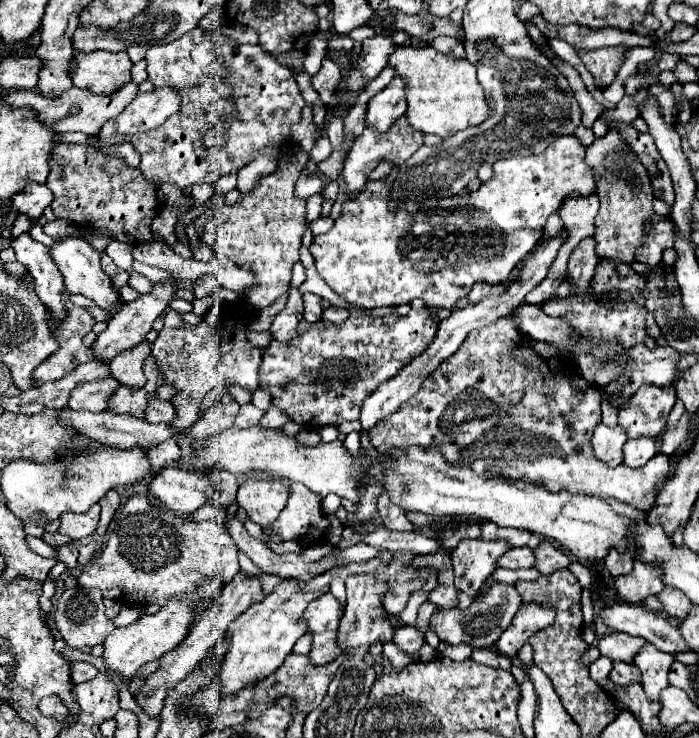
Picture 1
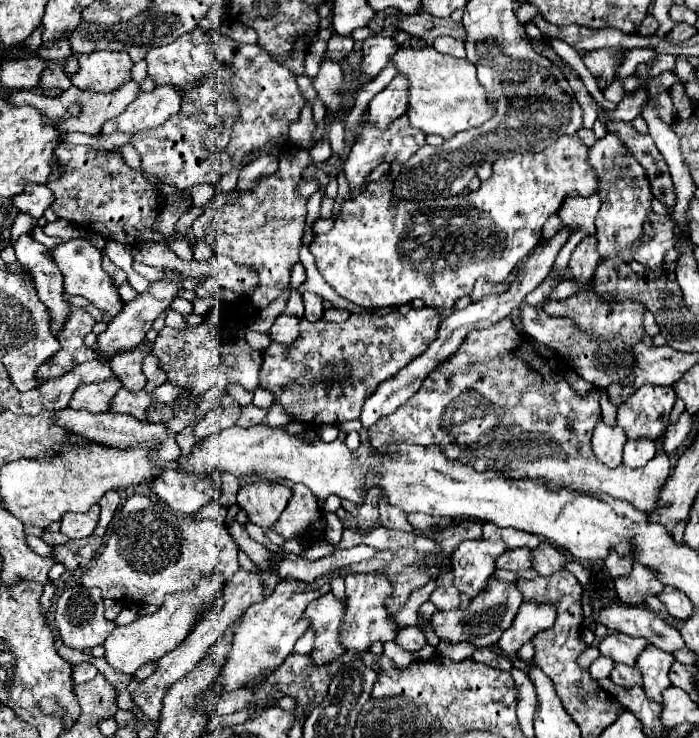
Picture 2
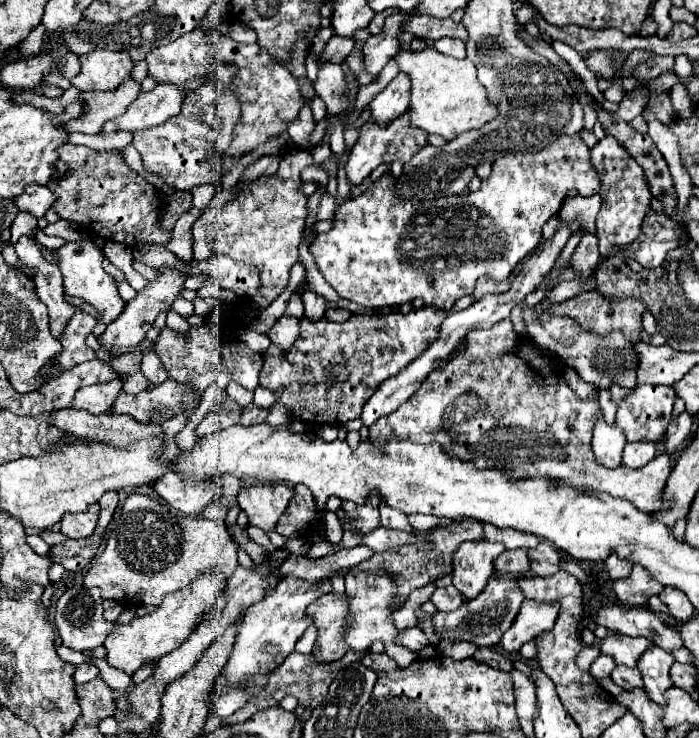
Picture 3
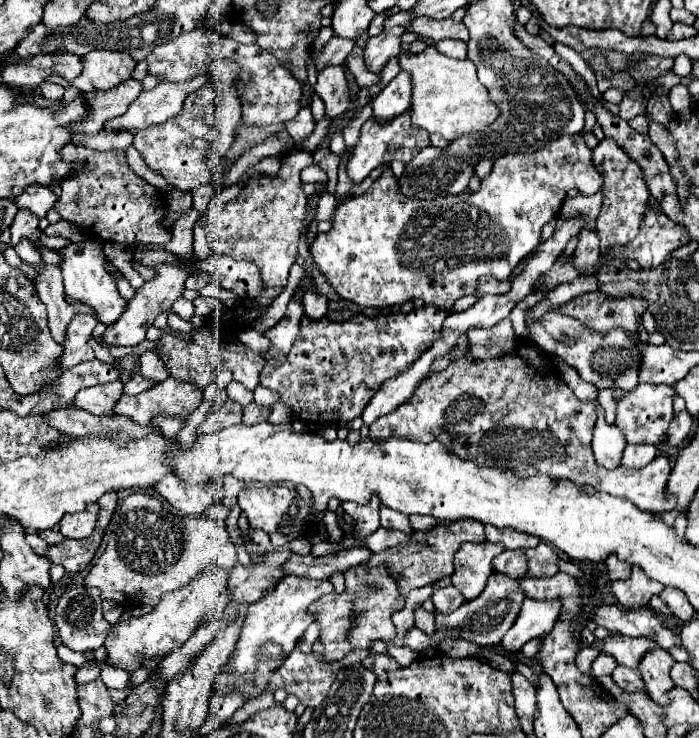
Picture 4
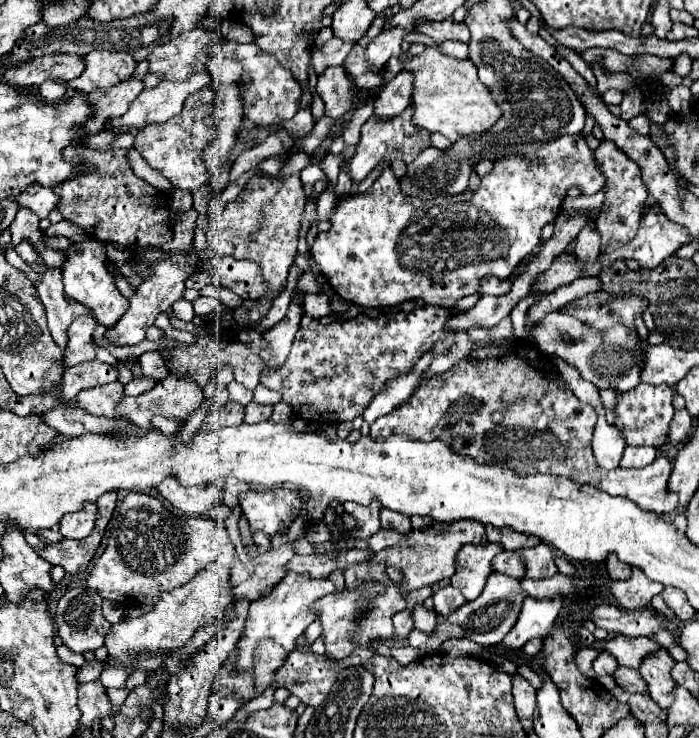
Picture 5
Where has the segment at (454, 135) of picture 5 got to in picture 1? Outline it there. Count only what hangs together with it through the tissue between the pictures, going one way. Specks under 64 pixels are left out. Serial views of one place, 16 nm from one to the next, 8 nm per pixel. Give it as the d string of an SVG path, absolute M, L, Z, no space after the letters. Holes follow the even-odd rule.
M396 46L388 56L388 66L396 70L396 76L404 76L408 100L406 118L416 130L448 138L454 132L478 126L488 118L484 90L476 80L476 68L468 60L452 60L430 46Z

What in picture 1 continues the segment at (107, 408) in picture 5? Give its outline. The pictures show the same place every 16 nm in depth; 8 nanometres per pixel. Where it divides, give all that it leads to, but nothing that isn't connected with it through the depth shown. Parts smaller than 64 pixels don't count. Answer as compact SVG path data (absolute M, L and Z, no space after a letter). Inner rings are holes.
M108 376L108 380L94 380L92 384L80 384L80 388L74 388L70 392L68 408L102 412L106 410L106 400L118 386L120 382L112 376Z

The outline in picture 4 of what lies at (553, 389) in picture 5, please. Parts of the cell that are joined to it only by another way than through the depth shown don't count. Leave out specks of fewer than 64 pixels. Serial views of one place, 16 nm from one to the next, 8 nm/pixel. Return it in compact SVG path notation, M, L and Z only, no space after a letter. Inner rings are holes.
M508 320L506 324L496 324L492 328L474 328L472 332L468 332L468 342L470 348L464 356L454 360L446 370L432 372L406 404L402 404L396 412L378 418L370 426L370 438L374 442L386 442L392 436L408 438L422 444L438 440L454 456L460 456L464 460L470 458L478 466L508 468L514 472L514 476L520 478L546 474L568 480L578 488L592 486L598 492L626 498L644 512L660 512L660 508L668 508L668 504L664 504L664 484L670 476L668 456L660 454L648 466L638 470L624 466L618 466L616 470L606 470L604 466L598 466L590 448L598 406L594 402L584 402L576 398L576 394L570 392L566 382L556 378L556 372L550 372L548 364L540 366L540 358L544 358L546 352L538 346L524 346L524 338L516 338L512 334L512 328L508 328ZM540 370L548 376L540 378Z

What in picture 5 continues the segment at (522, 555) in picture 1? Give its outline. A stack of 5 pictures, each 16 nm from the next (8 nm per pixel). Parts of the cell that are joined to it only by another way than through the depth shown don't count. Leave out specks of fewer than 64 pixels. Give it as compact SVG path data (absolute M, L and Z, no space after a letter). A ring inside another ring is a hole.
M504 550L504 552L500 552L500 554L496 556L496 560L492 560L492 568L494 568L496 572L508 574L508 576L518 578L518 580L524 578L524 558L520 556L518 550L514 550L514 552Z

